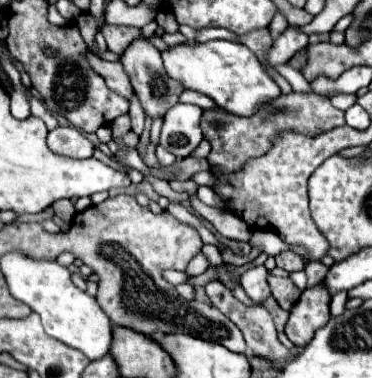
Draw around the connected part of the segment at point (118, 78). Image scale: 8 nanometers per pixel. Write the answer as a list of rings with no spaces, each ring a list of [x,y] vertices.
[[[90,53],[90,65],[94,67],[94,71],[98,71],[98,75],[102,75],[102,77],[106,79],[106,85],[108,85],[114,93],[122,95],[122,97],[128,99],[128,101],[132,99],[134,91],[132,91],[132,85],[130,85],[130,77],[128,77],[128,73],[124,71],[124,67],[122,67],[120,61],[118,61],[118,63],[110,63],[110,61],[104,61],[104,59],[100,59],[98,55]]]

